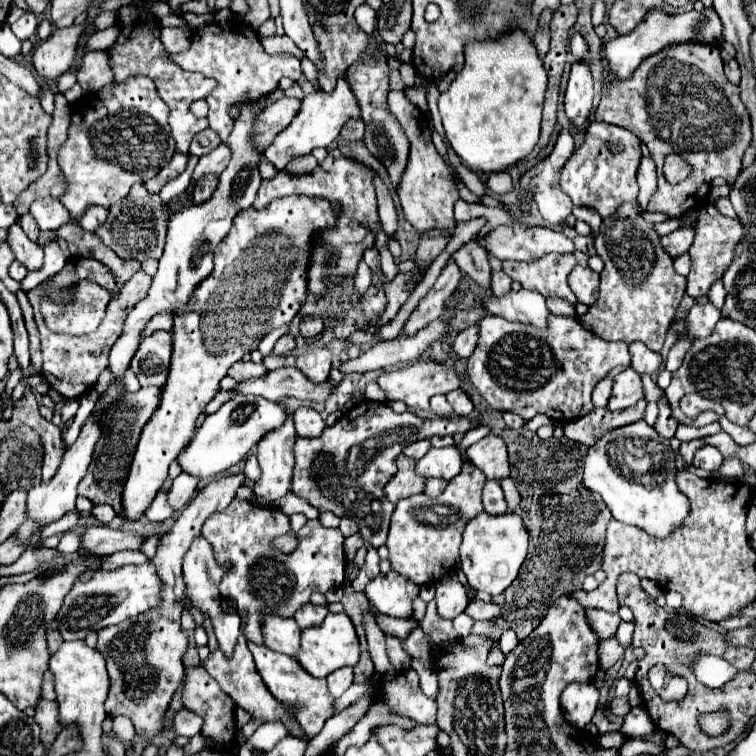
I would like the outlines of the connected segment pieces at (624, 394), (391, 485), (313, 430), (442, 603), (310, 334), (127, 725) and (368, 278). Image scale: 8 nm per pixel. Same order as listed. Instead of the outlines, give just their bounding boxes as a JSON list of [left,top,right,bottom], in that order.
[[608,368,644,412],[386,454,426,504],[294,408,326,438],[436,572,470,620],[300,316,324,338],[114,716,136,742],[354,260,372,292]]

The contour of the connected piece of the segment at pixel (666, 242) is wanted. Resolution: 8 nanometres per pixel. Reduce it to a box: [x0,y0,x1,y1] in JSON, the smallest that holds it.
[660,224,694,258]

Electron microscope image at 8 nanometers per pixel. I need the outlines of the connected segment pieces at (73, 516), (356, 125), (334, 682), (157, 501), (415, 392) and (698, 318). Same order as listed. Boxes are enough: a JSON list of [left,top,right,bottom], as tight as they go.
[[34,510,79,548],[340,120,364,140],[328,668,352,698],[146,478,174,522],[378,358,460,410],[688,302,720,338]]

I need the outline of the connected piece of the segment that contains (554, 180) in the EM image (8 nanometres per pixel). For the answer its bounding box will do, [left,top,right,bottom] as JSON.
[520,130,574,226]

